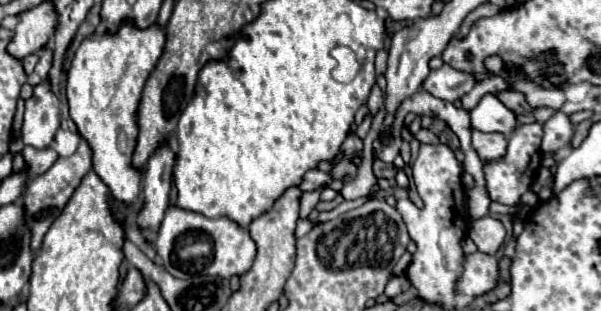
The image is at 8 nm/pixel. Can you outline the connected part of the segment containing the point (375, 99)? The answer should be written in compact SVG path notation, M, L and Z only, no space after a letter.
M375 84L373 88L371 88L371 96L369 96L369 100L367 100L367 106L369 106L369 112L375 116L377 114L377 110L383 106L383 92L381 92L381 88Z

